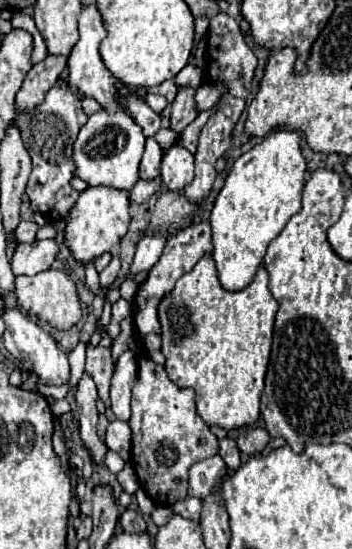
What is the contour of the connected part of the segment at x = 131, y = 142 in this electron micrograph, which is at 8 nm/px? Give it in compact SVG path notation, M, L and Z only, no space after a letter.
M120 106L116 112L108 112L102 108L88 118L74 142L76 176L90 186L112 186L118 190L130 190L140 178L138 164L144 154L144 142L146 138L142 134L142 128L132 120L126 106Z

